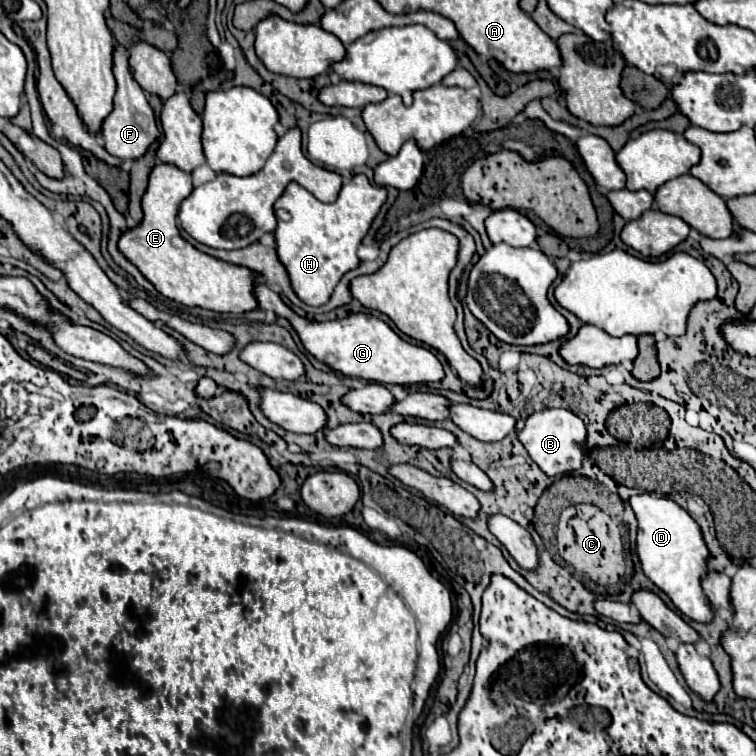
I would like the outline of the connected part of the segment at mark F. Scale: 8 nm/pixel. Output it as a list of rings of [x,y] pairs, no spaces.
[[[114,43],[112,61],[114,61],[114,77],[116,77],[118,87],[116,87],[116,95],[114,95],[114,109],[100,125],[100,137],[104,139],[104,149],[112,157],[138,159],[146,153],[150,143],[154,143],[158,137],[156,119],[154,119],[154,113],[146,101],[142,87],[132,77],[132,69],[128,65],[128,49],[122,47],[120,43]]]

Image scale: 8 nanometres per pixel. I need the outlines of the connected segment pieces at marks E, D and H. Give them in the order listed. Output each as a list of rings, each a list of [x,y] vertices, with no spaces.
[[[156,163],[148,179],[148,189],[142,197],[144,217],[136,227],[120,235],[120,253],[124,253],[124,257],[140,269],[158,293],[176,303],[216,313],[244,313],[256,309],[258,303],[252,295],[252,277],[246,267],[210,257],[180,235],[176,225],[178,205],[190,195],[192,189],[192,173],[186,173],[170,163]]]
[[[642,493],[632,497],[630,505],[638,519],[636,551],[644,575],[670,597],[670,601],[676,605],[676,609],[682,615],[698,623],[712,621],[712,609],[702,591],[702,579],[704,573],[708,571],[706,565],[708,565],[710,551],[700,533],[700,525],[696,525],[696,521],[686,509],[682,509],[676,501],[664,495]]]
[[[354,175],[346,185],[342,185],[334,203],[322,203],[298,183],[288,183],[276,201],[276,207],[290,211],[292,219],[288,223],[278,221],[278,227],[274,229],[276,253],[280,263],[288,269],[294,293],[306,305],[324,305],[340,277],[358,267],[360,261],[356,257],[356,249],[384,201],[386,189],[370,185],[366,175]]]

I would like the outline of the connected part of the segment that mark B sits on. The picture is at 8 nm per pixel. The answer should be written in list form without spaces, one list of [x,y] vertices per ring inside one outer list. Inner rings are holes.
[[[544,409],[540,413],[534,413],[528,417],[526,427],[518,433],[518,439],[528,449],[528,455],[532,461],[548,475],[548,477],[560,477],[574,473],[582,467],[584,459],[584,443],[586,443],[586,425],[584,421],[574,415],[568,409]]]

